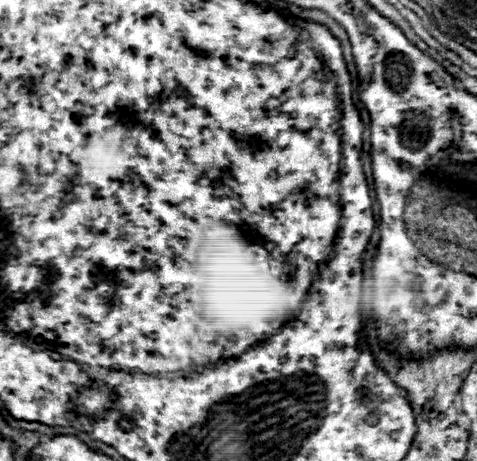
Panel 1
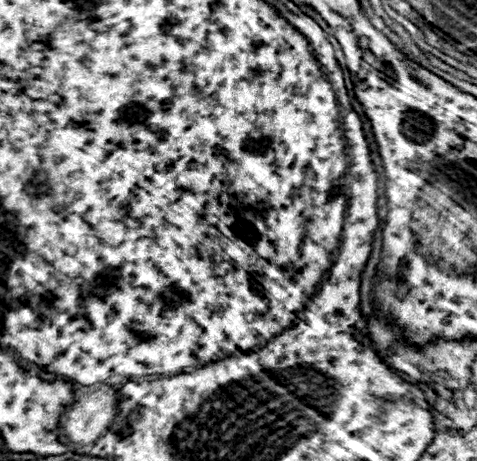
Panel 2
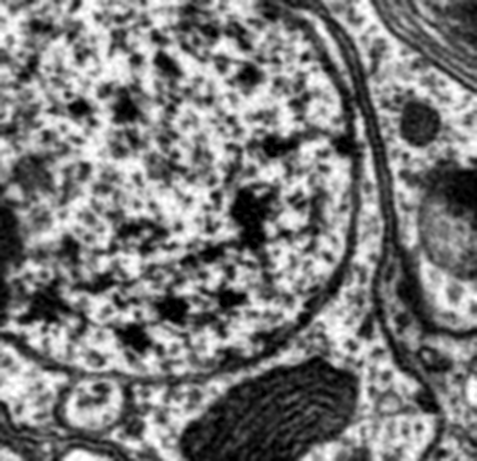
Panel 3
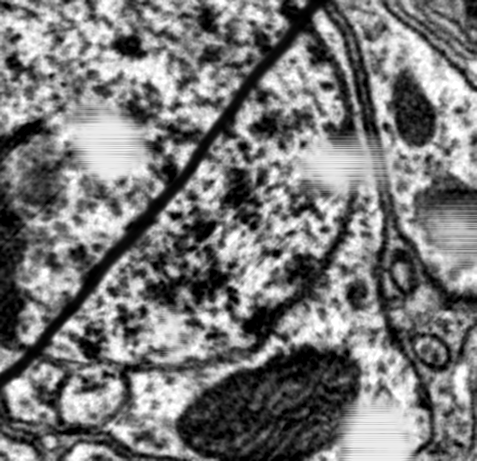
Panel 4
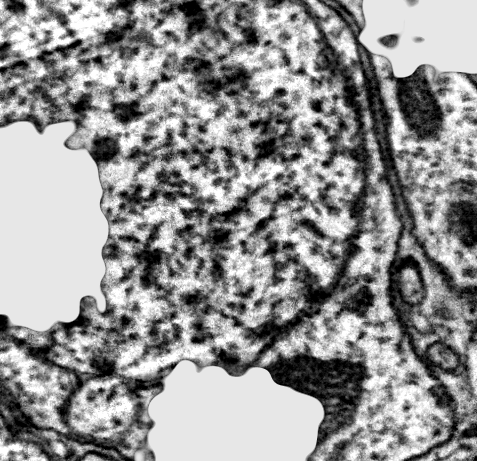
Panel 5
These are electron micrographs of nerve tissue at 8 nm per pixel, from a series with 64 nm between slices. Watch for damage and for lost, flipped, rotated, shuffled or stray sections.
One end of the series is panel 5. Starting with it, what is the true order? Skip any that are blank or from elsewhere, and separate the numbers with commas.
5, 4, 3, 2, 1

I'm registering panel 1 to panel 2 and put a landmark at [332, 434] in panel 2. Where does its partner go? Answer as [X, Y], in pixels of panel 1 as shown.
[330, 440]

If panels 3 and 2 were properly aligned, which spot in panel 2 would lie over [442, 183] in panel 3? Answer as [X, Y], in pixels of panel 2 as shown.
[446, 177]

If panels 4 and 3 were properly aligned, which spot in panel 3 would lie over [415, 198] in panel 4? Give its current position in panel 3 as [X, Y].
[421, 193]

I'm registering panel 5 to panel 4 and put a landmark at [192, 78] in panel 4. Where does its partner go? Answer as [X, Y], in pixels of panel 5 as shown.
[179, 72]

